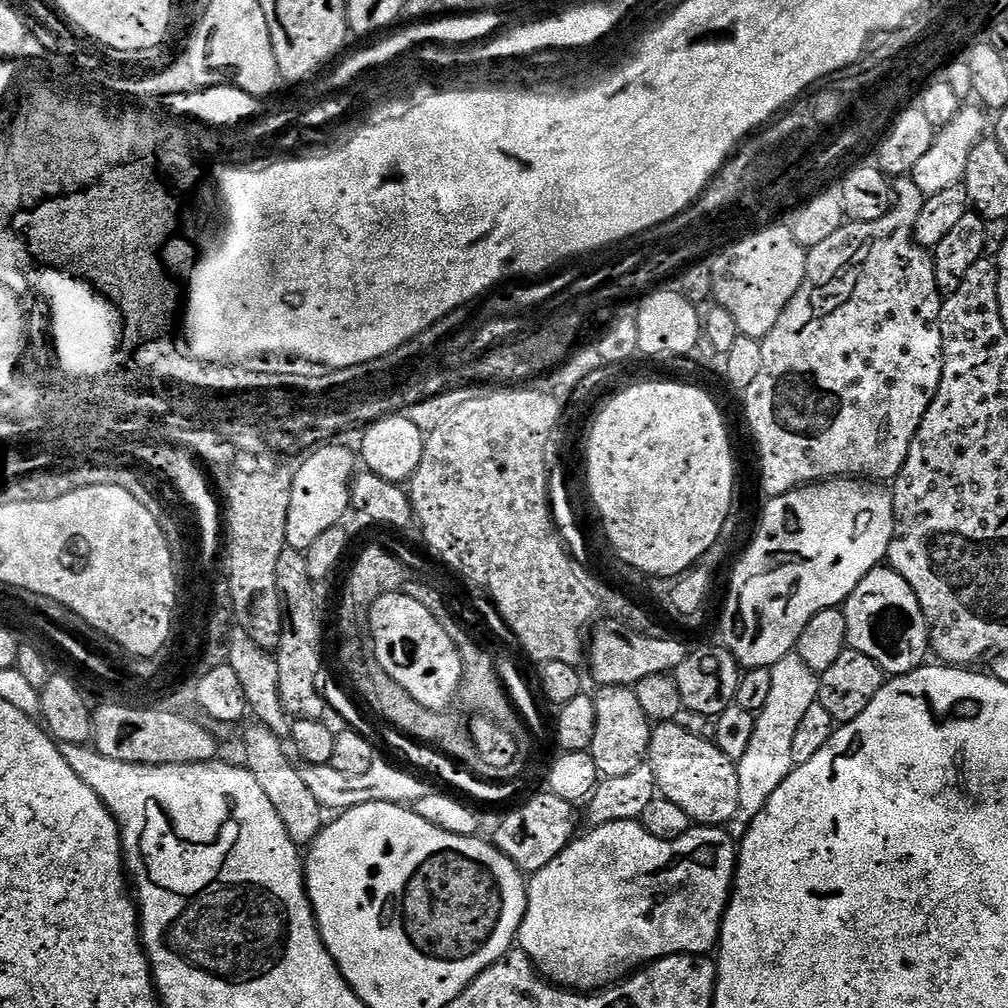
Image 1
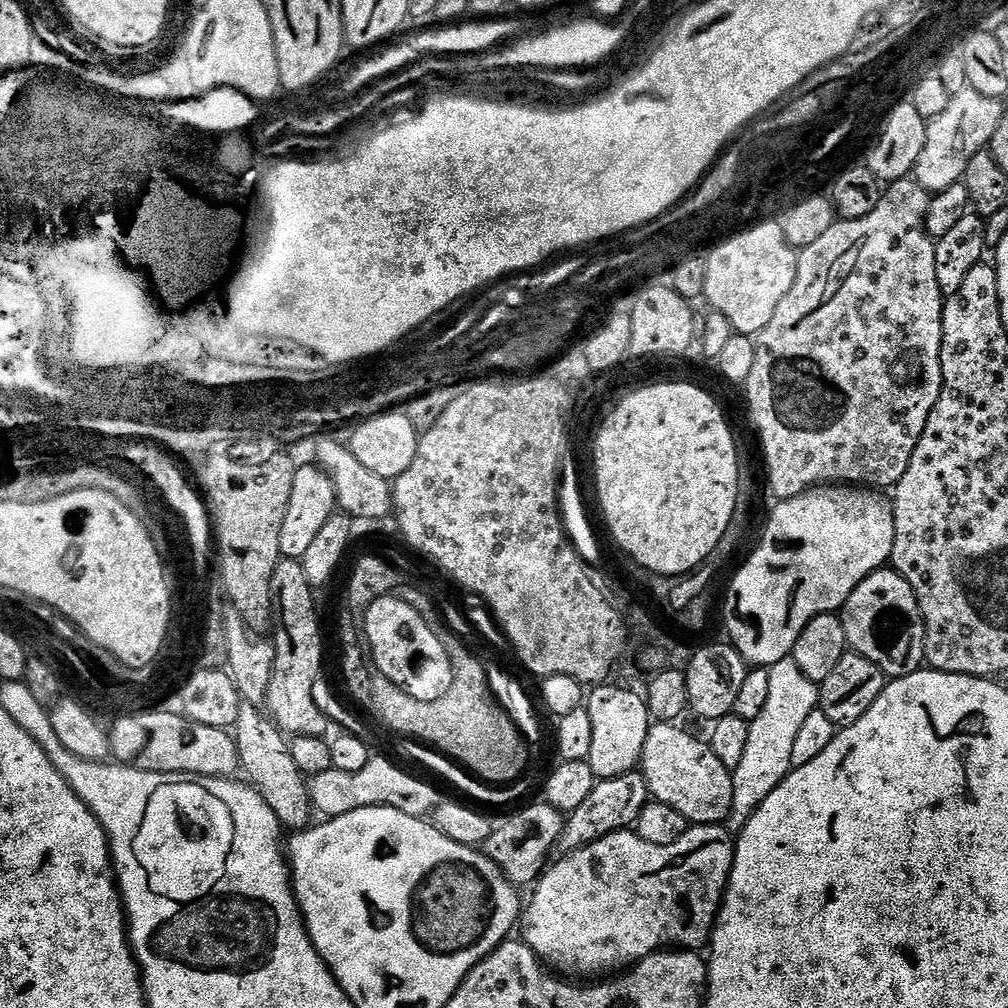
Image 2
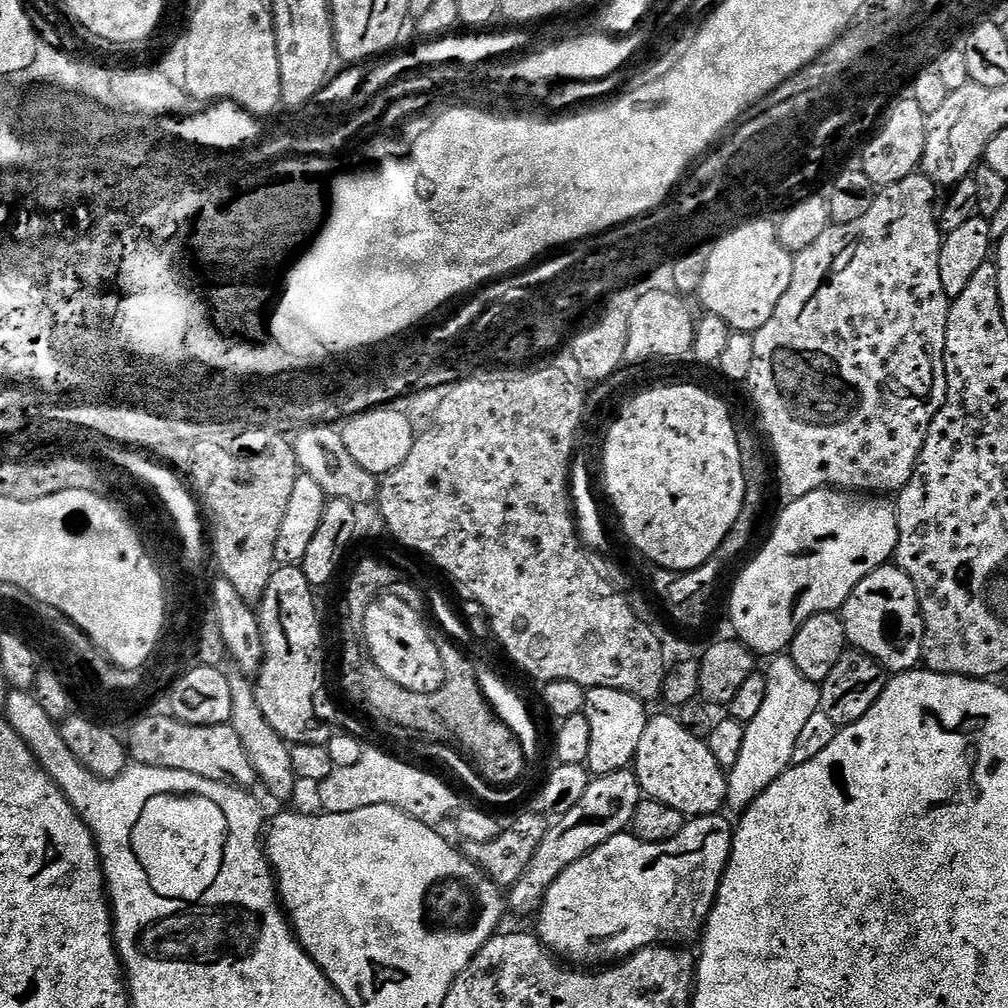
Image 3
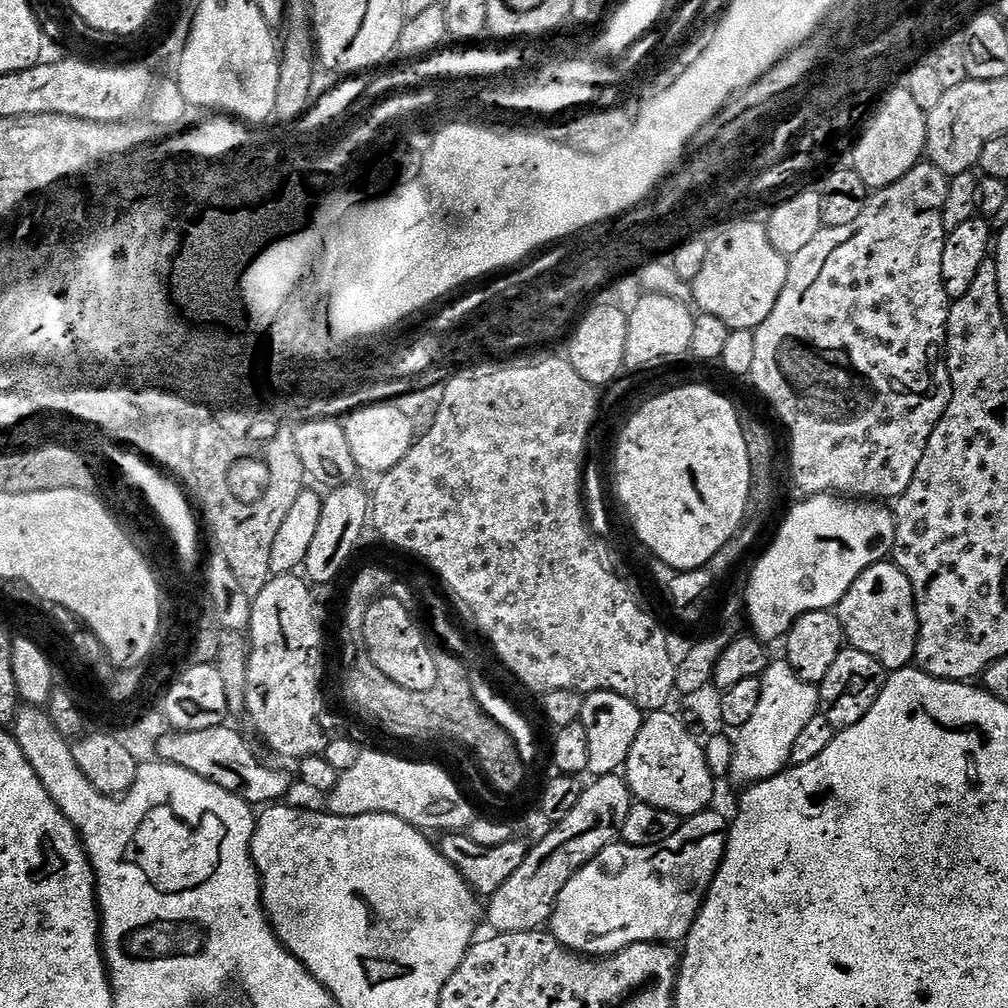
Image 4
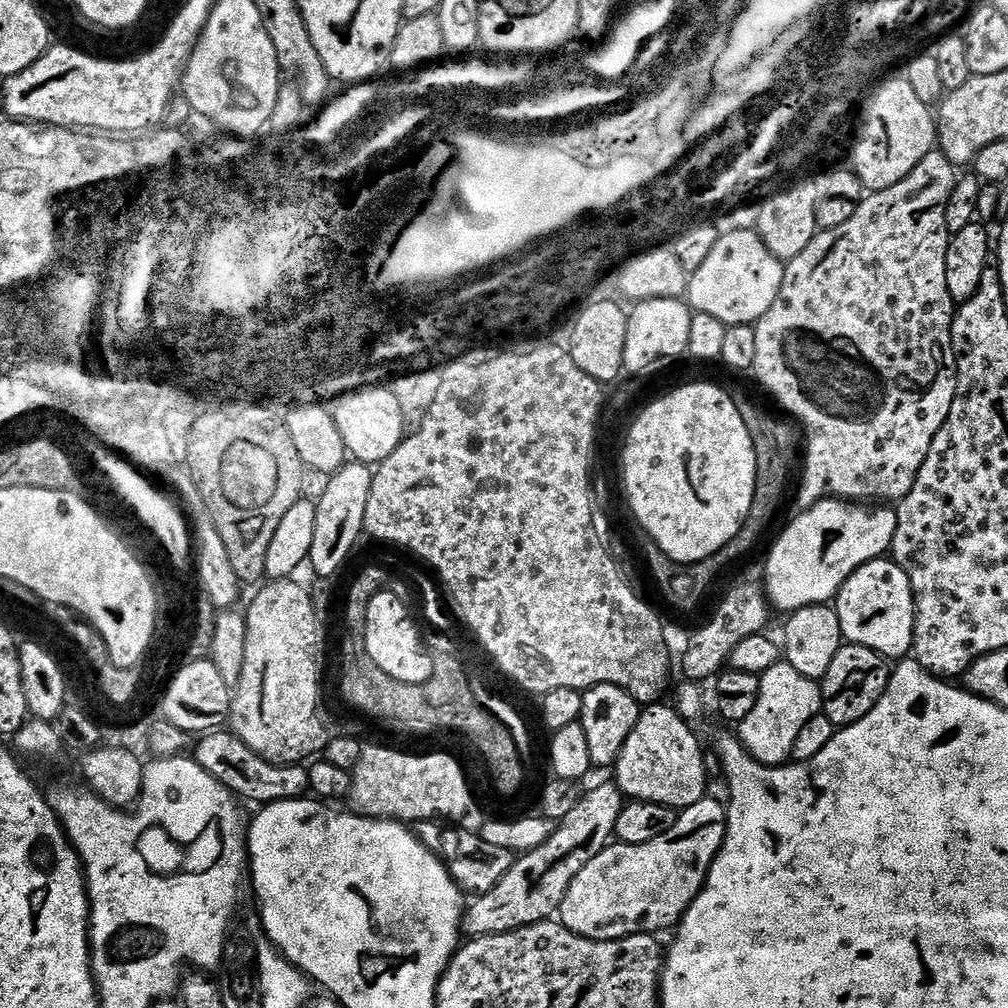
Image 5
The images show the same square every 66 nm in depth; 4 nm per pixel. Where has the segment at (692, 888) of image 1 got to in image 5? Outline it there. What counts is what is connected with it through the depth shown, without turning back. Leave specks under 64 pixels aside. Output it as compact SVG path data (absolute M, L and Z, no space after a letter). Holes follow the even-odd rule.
M711 798L694 802L694 806L683 809L677 815L674 827L666 830L662 838L641 844L609 843L596 857L590 859L570 882L566 898L558 913L560 923L574 934L591 940L617 940L639 932L660 934L663 928L675 929L688 913L689 906L698 898L708 880L708 870L716 861L728 829L728 810Z

